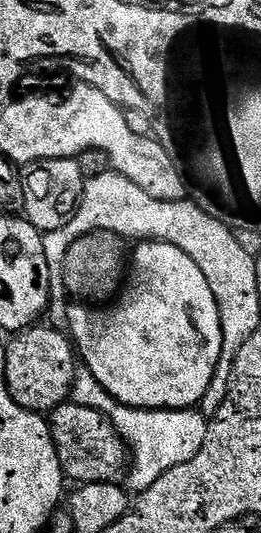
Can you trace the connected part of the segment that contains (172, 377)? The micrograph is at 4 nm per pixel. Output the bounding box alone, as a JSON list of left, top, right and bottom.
[66,240,222,410]

